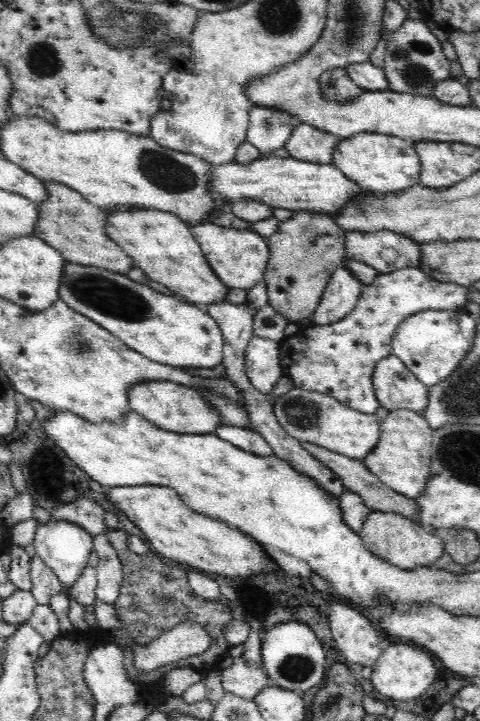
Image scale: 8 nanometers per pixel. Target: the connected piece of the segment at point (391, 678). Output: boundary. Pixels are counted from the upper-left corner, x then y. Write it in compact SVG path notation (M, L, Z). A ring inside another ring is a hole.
M400 644L398 646L388 645L384 648L383 654L378 658L378 662L374 664L370 683L372 688L380 696L391 699L395 703L413 700L420 697L430 684L436 681L439 673L428 656L430 653L422 648L409 644Z

